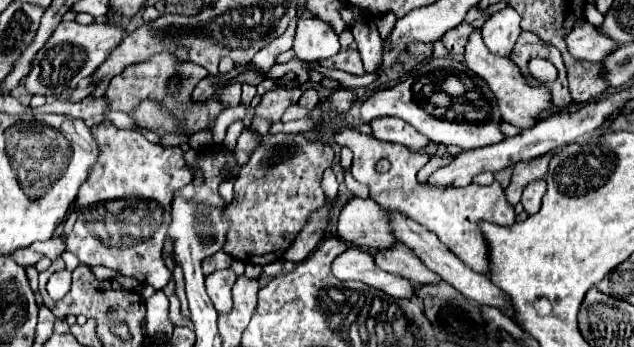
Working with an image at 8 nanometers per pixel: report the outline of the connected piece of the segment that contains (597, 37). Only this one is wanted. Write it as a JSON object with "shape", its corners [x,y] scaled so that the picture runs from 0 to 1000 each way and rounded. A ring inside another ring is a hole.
{"shape":[[[921,58],[909,63],[905,86],[893,104],[893,127],[905,167],[931,179],[950,179],[975,133],[972,121],[965,121],[965,110],[953,110],[953,98],[946,98],[940,75]]]}

